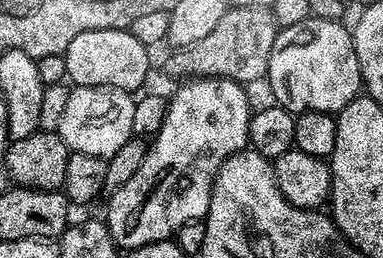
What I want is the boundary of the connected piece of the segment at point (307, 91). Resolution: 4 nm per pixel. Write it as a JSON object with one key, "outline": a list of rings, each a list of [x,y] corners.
{"outline":[[[312,16],[303,19],[299,24],[280,27],[277,31],[277,39],[271,48],[271,60],[269,61],[269,73],[267,83],[273,89],[272,101],[288,110],[296,116],[303,112],[327,112],[336,116],[347,104],[351,104],[353,98],[362,93],[363,83],[357,48],[352,33],[344,30],[341,22],[332,22]]]}

